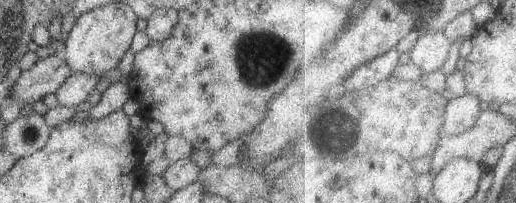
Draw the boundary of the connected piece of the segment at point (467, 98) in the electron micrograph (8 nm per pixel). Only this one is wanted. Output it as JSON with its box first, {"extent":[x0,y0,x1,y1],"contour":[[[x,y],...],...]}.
{"extent":[447,92,482,134],"contour":[[[467,92],[466,95],[452,95],[448,104],[447,128],[451,134],[463,134],[477,124],[481,116],[482,100],[479,96]]]}

